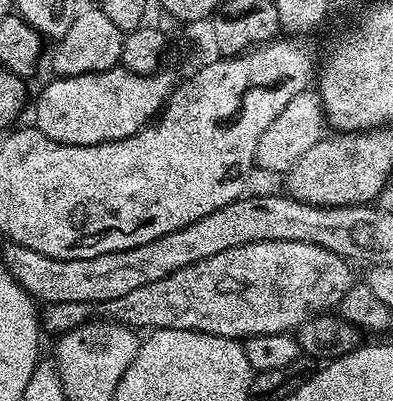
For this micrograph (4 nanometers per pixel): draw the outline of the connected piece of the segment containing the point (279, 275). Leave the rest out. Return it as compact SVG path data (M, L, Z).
M263 240L222 250L222 254L214 254L202 262L194 262L182 270L174 270L174 274L166 278L158 278L158 282L146 282L146 286L138 286L138 290L122 294L122 298L110 298L110 302L102 306L102 312L107 319L126 324L133 330L194 330L229 338L291 333L299 329L304 321L317 314L327 313L339 305L346 290L353 286L352 268L353 265L343 256L317 244Z

